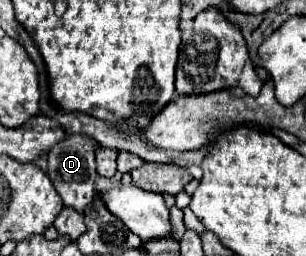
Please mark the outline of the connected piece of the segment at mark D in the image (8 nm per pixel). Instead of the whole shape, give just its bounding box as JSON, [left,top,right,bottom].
[48,136,96,212]

